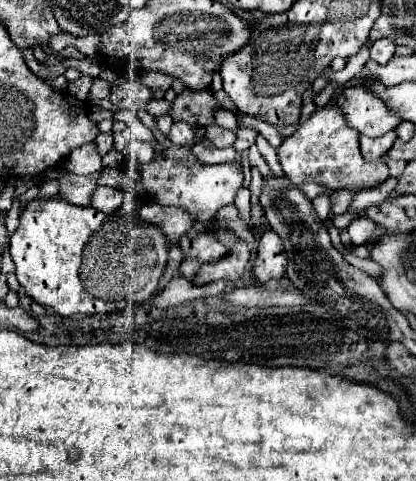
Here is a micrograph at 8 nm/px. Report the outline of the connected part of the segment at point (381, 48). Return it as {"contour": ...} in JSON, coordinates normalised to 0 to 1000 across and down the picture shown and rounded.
{"contour":[[[911,81],[892,98],[892,123],[911,135],[925,135],[950,114],[950,89],[935,81]]]}

